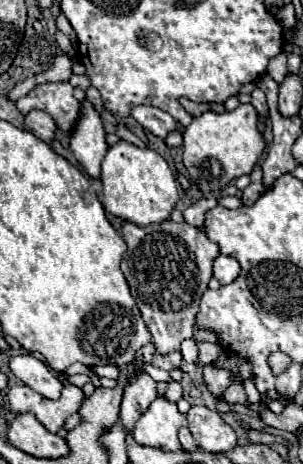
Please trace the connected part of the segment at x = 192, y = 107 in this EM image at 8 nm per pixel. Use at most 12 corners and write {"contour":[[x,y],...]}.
{"contour":[[181,98],[183,106],[191,116],[199,116],[207,110],[215,110],[213,104],[191,102]]}

